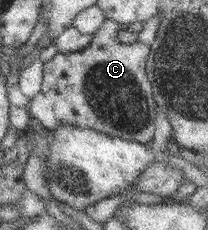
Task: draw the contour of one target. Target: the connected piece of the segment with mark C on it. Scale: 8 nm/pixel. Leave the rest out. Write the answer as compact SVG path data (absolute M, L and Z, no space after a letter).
M105 20L102 26L97 30L96 35L93 36L93 42L88 47L85 47L82 51L72 52L71 54L58 52L52 60L43 64L43 83L41 92L30 99L27 109L30 111L31 116L39 120L40 124L42 124L46 130L52 131L63 124L71 124L72 126L78 126L80 128L97 130L111 137L124 138L124 140L141 142L144 144L150 144L150 141L153 140L155 135L155 106L157 102L154 100L152 83L147 77L146 70L146 61L148 60L148 56L150 56L152 48L151 46L142 45L142 43L138 42L136 42L136 44L121 44L117 39L120 29L121 25L118 22Z

